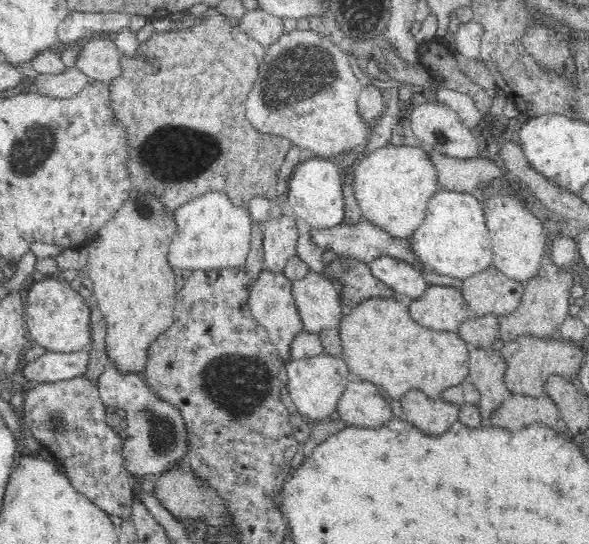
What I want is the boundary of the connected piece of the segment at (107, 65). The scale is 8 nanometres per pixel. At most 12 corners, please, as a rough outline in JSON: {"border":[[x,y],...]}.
{"border":[[113,40],[89,41],[76,70],[110,83],[123,73]]}

